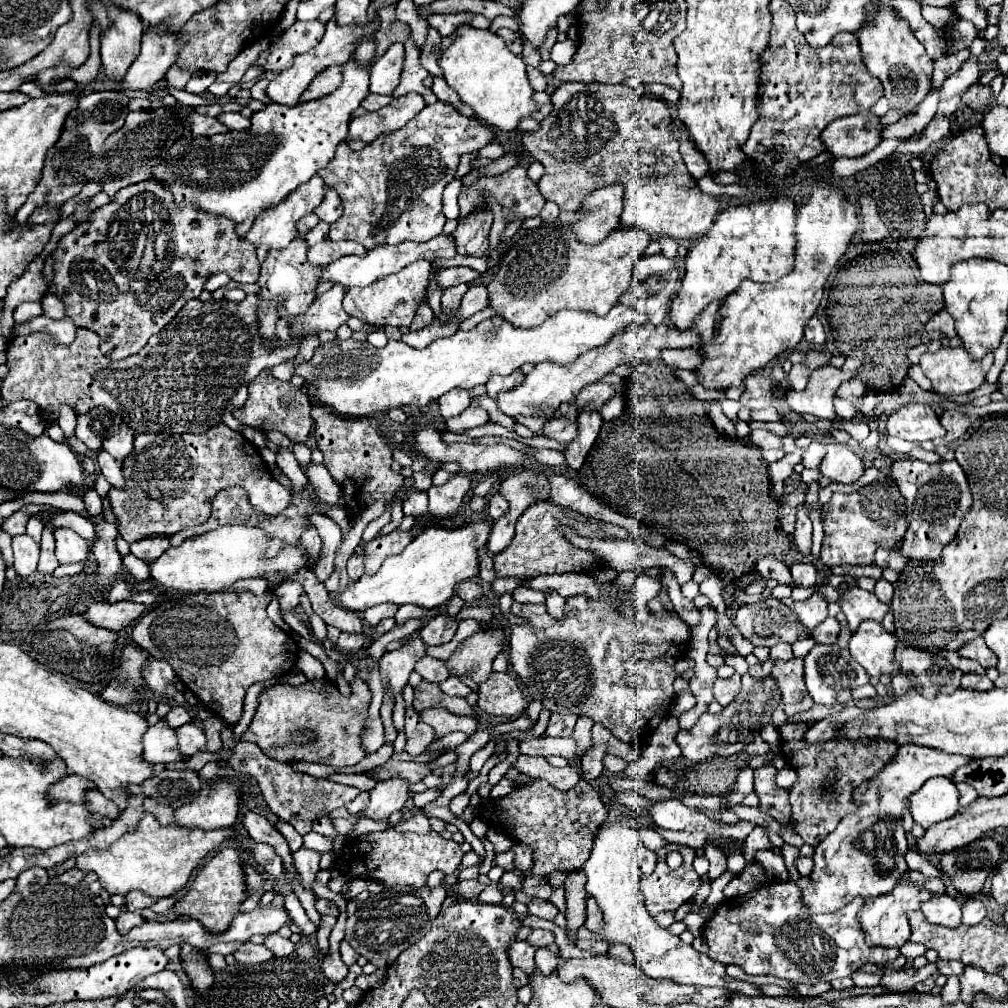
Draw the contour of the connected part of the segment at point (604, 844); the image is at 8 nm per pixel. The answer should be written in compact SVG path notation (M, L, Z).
M632 815L638 821L638 827L626 825L622 821L612 821L604 825L594 841L590 859L584 865L586 891L597 901L604 913L604 931L600 935L590 933L588 929L578 929L576 939L604 939L614 943L626 943L632 947L638 957L644 973L652 979L668 979L680 985L698 985L698 987L724 987L736 991L738 981L724 973L724 965L716 963L708 955L698 953L692 945L682 943L680 937L672 935L668 929L662 929L646 913L640 883L656 867L656 853L646 849L640 839L640 827L644 825L644 815Z

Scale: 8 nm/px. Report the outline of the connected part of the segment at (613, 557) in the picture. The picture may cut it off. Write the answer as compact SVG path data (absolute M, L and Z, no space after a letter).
M560 527L564 531L564 535L568 537L568 541L572 545L578 545L580 549L590 549L594 553L598 553L612 569L616 571L626 571L626 569L650 569L654 565L658 567L666 567L676 575L676 581L680 585L688 583L692 579L694 573L694 565L686 559L680 559L676 555L672 555L668 549L658 549L658 547L648 547L644 543L638 541L600 541L600 539L586 539L586 537L578 537L572 529L568 527Z

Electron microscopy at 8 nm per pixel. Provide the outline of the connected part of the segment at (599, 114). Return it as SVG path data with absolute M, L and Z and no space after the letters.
M562 83L552 103L554 111L540 129L522 137L526 151L546 169L538 181L546 201L554 201L560 211L576 211L586 193L622 183L626 187L622 227L638 227L652 237L672 237L686 247L710 231L720 203L714 195L702 193L688 173L664 101L636 95L624 83Z

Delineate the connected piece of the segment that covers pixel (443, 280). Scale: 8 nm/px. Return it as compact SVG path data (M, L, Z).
M448 267L448 269L442 269L436 279L438 279L438 285L442 289L448 289L448 287L454 287L458 283L470 283L474 279L478 279L482 273L478 273L476 269L470 269L470 267Z

